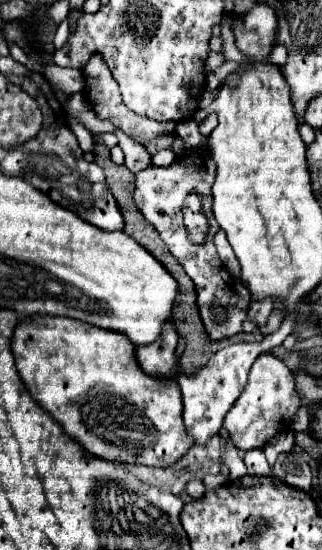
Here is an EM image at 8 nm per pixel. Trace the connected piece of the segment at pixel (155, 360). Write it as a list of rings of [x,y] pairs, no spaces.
[[[173,322],[163,324],[163,332],[159,340],[155,340],[155,344],[135,346],[137,362],[151,376],[173,378],[173,370],[177,368],[177,356],[175,356],[177,340],[179,340],[179,334]]]

